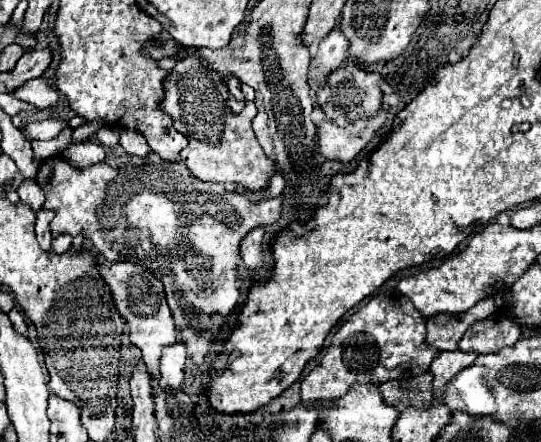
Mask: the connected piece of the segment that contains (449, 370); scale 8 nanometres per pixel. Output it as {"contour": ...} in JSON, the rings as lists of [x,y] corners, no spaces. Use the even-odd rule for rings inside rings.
{"contour":[[[441,351],[437,359],[431,363],[433,373],[433,387],[437,399],[441,399],[441,393],[445,391],[445,385],[451,381],[451,375],[457,375],[461,369],[471,365],[477,359],[475,353],[463,353],[463,351]]]}

